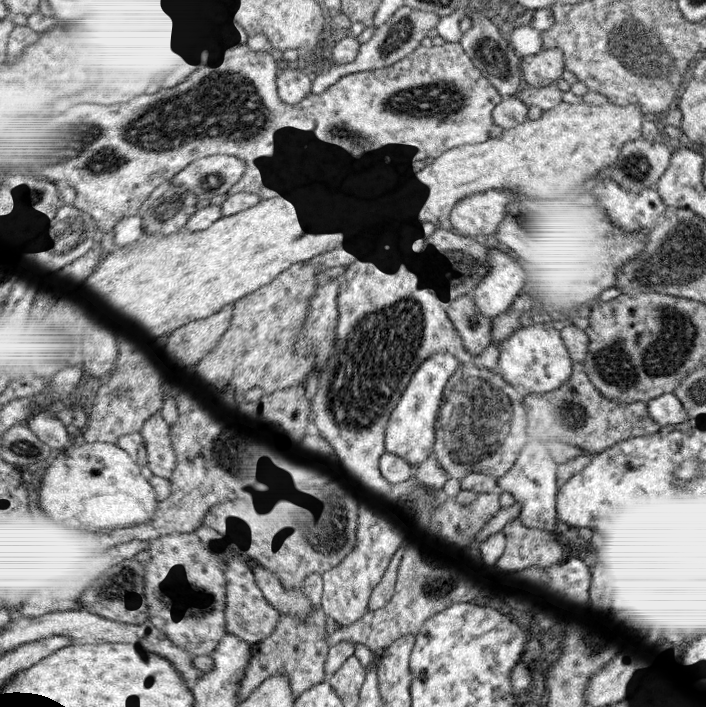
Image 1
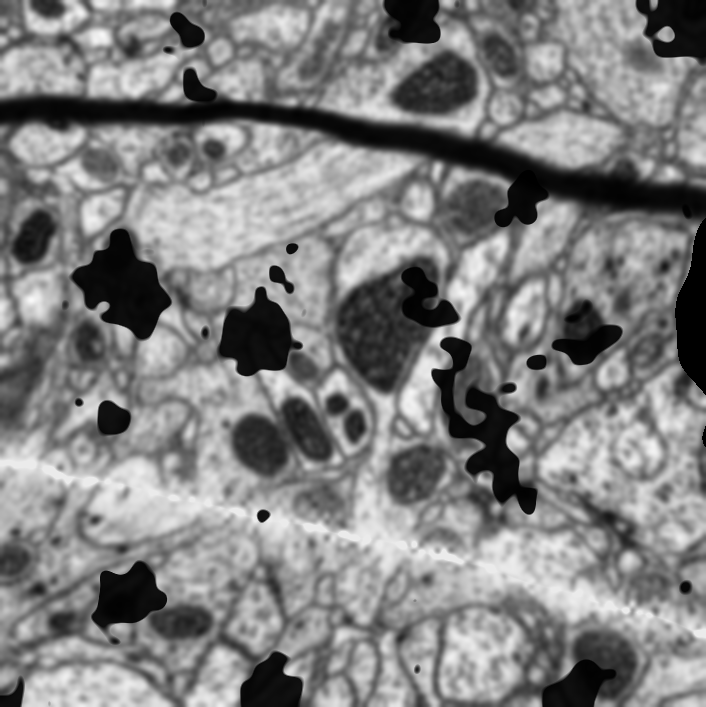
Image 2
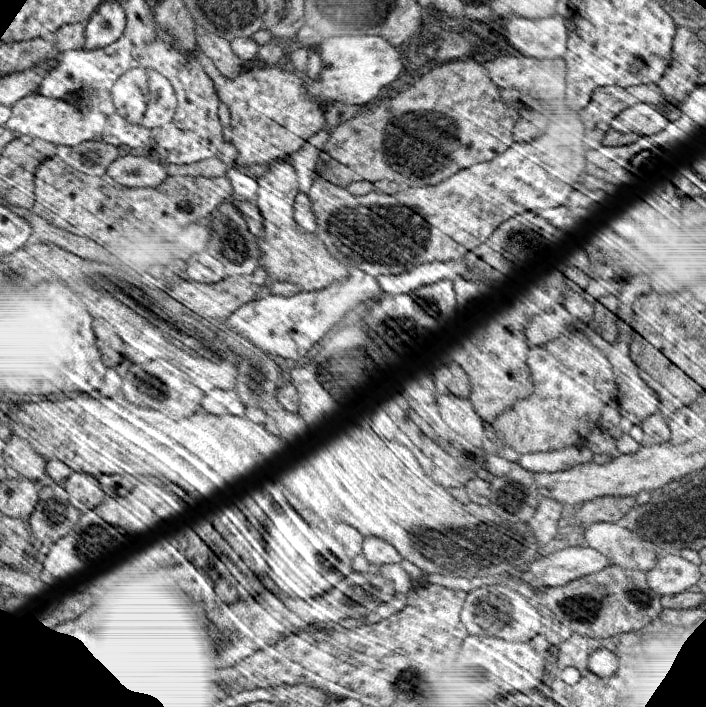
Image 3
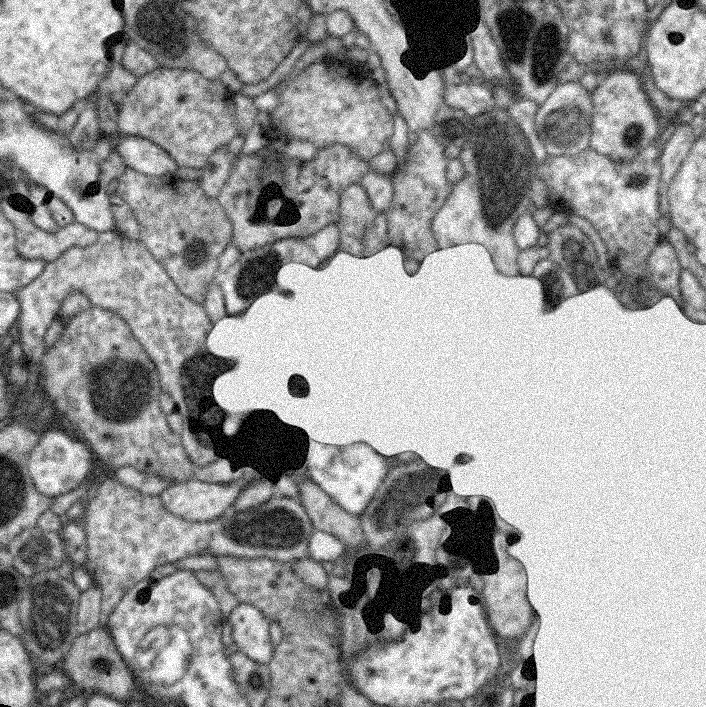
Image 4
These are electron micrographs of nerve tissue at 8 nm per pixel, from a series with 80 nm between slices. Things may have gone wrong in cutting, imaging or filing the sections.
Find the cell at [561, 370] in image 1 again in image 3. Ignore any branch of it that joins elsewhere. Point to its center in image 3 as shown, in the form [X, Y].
[205, 268]

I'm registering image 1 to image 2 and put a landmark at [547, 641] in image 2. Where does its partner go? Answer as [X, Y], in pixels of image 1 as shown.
[533, 630]

